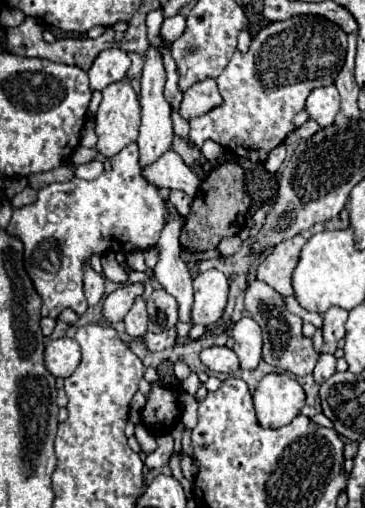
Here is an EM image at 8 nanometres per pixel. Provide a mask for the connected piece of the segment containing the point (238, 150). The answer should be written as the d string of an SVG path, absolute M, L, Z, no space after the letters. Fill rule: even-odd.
M295 16L283 22L273 22L265 26L253 38L249 52L247 54L235 52L235 56L229 60L225 70L217 76L217 86L225 102L219 108L213 108L211 112L207 112L207 116L189 120L189 126L191 126L189 140L193 146L189 146L187 142L175 136L171 150L175 150L187 162L187 166L193 166L201 156L199 148L203 146L203 142L213 140L236 156L252 162L265 162L267 154L275 146L279 146L287 138L289 132L295 130L291 120L297 112L305 108L305 100L311 94L311 90L333 84L339 68L343 66L345 48L347 48L347 34L337 24L323 20L319 16Z

